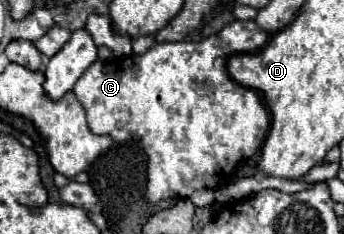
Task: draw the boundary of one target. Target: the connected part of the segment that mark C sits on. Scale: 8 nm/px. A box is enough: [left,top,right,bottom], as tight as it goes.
[74,20,270,202]

